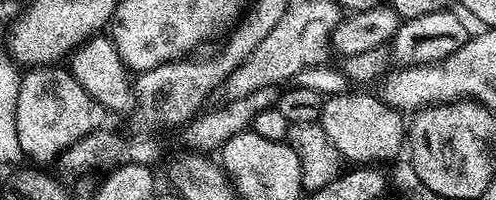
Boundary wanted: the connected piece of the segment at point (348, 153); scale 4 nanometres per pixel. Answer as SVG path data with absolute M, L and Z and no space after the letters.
M342 91L326 96L321 102L321 119L319 124L323 131L327 133L327 139L335 143L335 147L341 152L342 158L346 162L356 163L361 167L373 167L377 161L392 162L394 159L402 156L403 150L407 145L407 121L402 110L393 109L386 101L381 100L380 96L369 94L369 91L353 91L349 93Z

